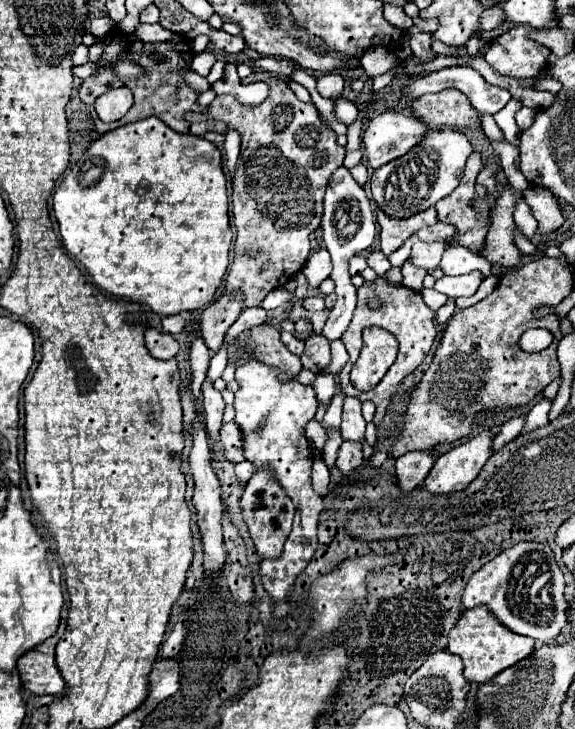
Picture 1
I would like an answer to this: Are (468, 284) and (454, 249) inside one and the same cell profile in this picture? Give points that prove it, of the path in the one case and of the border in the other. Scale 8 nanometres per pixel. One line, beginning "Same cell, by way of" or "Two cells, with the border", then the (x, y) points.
Two cells, with the border (444, 275), (462, 276), (465, 274), (469, 274), (469, 272), (472, 272), (473, 270), (480, 270), (484, 275), (486, 275), (486, 277)

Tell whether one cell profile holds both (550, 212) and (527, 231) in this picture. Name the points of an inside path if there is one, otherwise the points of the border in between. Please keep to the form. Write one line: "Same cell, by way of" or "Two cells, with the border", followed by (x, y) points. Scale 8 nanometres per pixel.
Two cells, with the border (521, 194), (523, 195), (523, 198), (526, 200), (527, 206), (531, 209), (531, 212), (533, 213), (535, 220), (537, 220), (538, 232)

